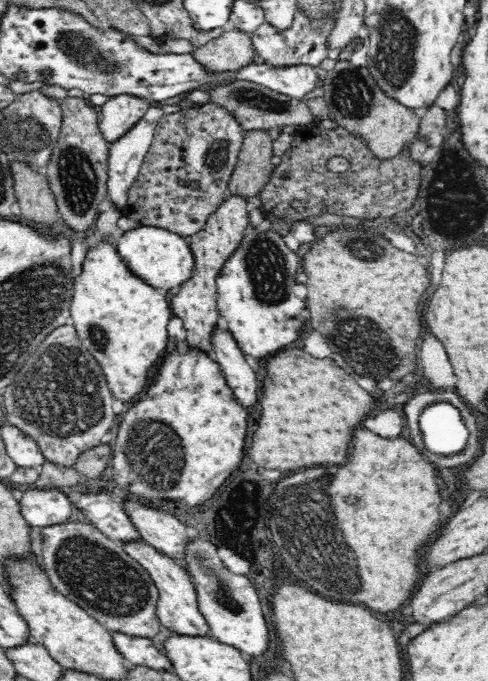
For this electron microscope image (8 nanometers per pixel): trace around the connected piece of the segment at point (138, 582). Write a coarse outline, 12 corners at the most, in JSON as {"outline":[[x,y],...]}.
{"outline":[[93,525],[44,526],[45,572],[109,631],[161,624],[147,570]]}

